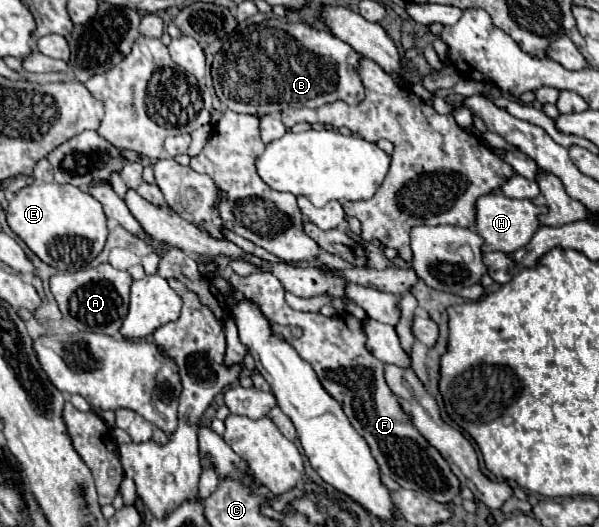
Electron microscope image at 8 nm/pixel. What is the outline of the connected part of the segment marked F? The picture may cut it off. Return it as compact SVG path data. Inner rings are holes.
M232 273L230 283L238 287L244 297L254 299L272 323L302 327L302 337L292 341L294 349L314 367L324 389L342 405L350 423L366 439L372 455L380 465L382 475L392 477L404 489L418 491L440 503L450 503L458 497L458 477L450 471L440 451L432 447L410 423L406 411L398 403L398 397L386 385L384 363L374 359L374 355L370 355L370 351L366 349L366 333L360 319L354 319L350 313L326 317L322 313L304 313L290 309L284 301L284 287L272 273L254 273L248 277Z

